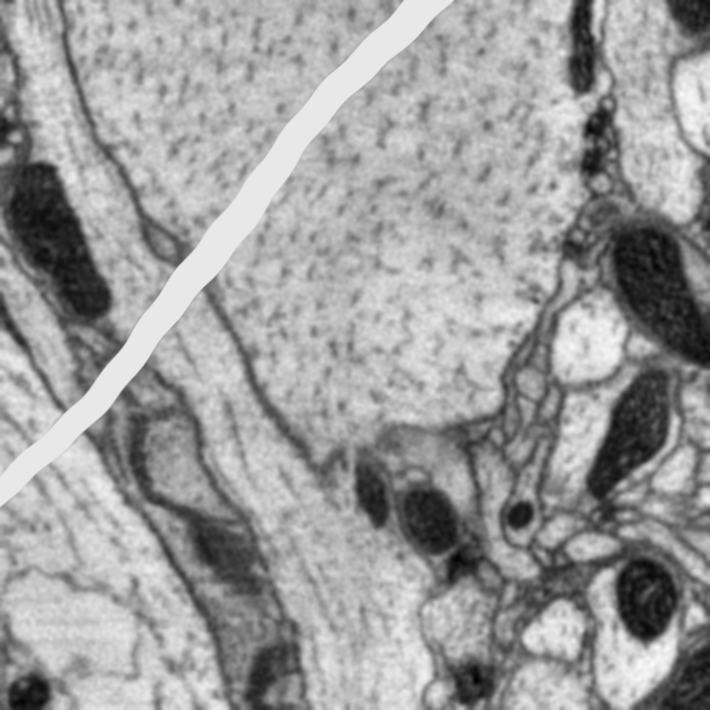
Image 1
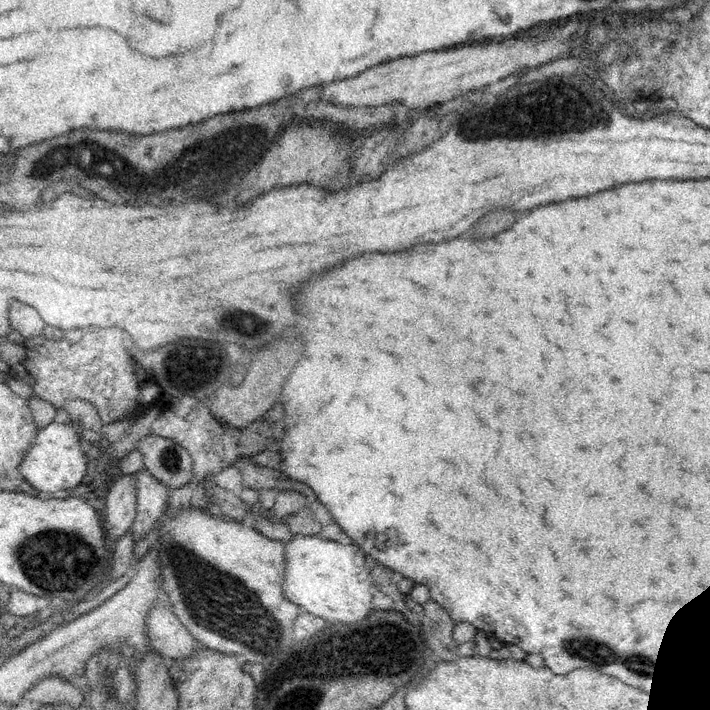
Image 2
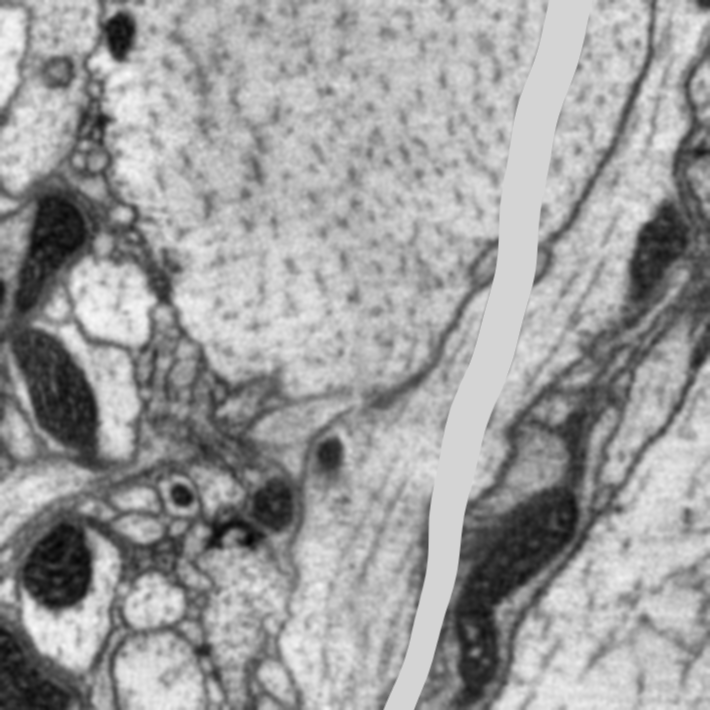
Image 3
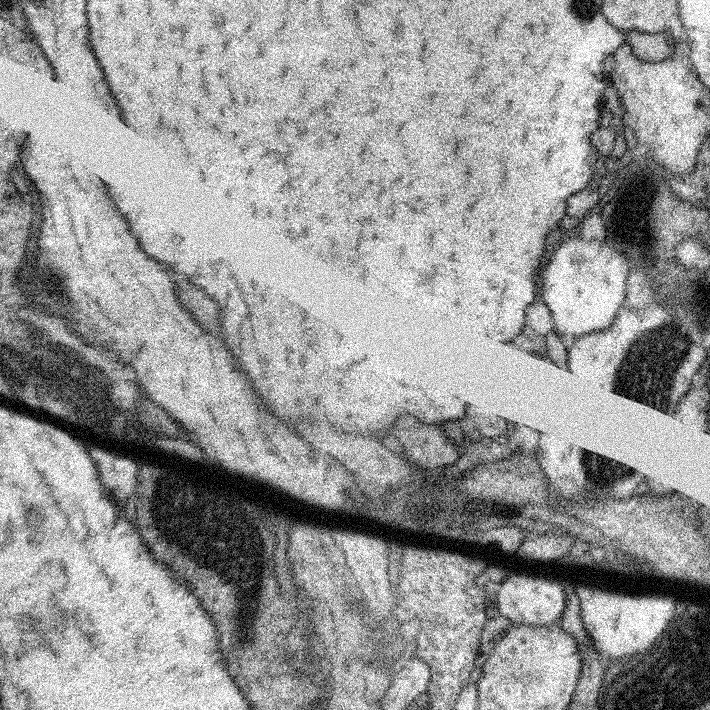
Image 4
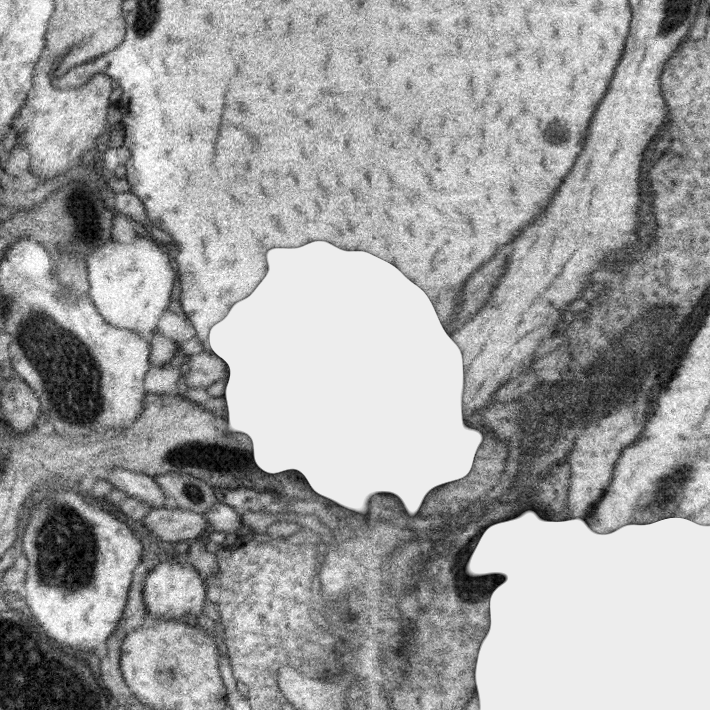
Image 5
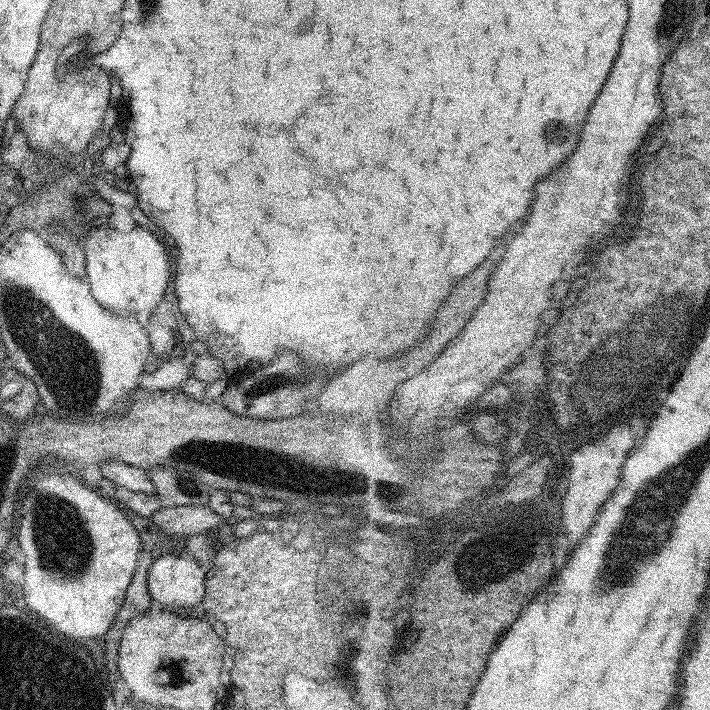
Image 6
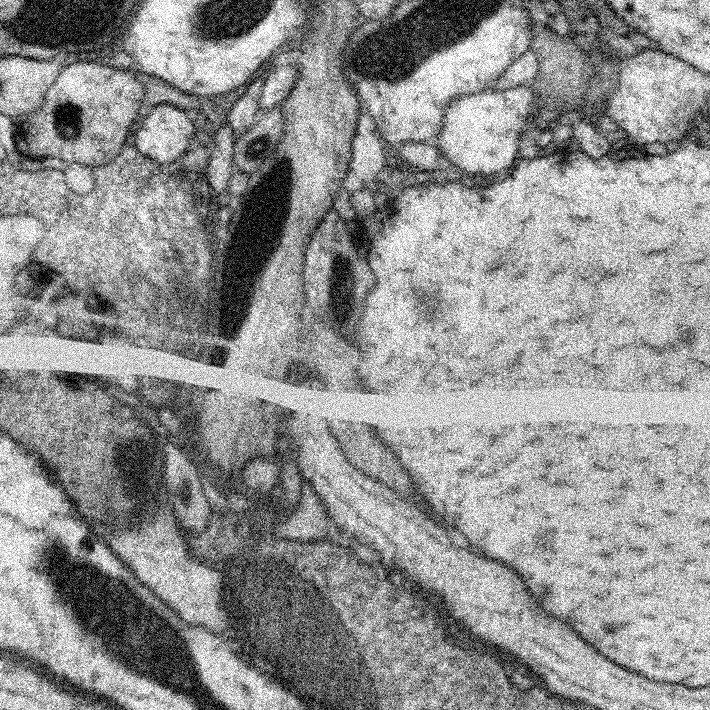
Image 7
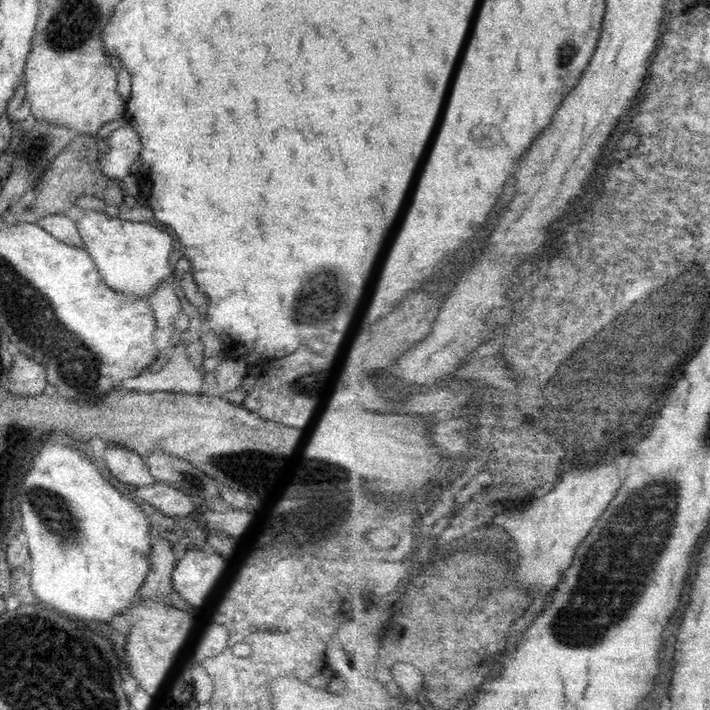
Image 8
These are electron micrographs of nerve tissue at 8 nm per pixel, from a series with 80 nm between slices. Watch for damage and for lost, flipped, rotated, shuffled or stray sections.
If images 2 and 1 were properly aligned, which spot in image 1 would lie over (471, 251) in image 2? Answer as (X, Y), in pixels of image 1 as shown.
(232, 283)

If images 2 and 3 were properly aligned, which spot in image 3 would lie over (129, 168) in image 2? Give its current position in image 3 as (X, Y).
(482, 627)

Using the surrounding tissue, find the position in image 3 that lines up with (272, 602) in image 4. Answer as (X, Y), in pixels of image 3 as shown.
(453, 623)

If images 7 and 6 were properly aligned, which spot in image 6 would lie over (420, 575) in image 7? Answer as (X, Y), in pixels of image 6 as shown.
(556, 260)

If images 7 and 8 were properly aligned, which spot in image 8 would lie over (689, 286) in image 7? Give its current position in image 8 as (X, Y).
(262, 37)

